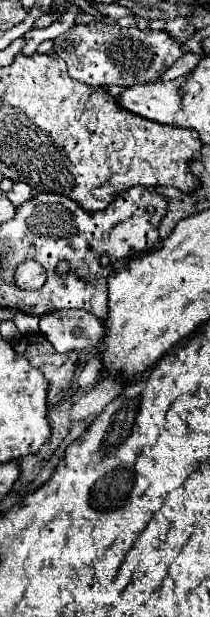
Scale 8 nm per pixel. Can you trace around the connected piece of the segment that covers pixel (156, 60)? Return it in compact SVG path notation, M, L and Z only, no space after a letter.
M81 23L65 31L53 41L53 51L67 63L69 75L85 85L123 85L131 87L137 81L149 83L173 65L183 55L181 45L165 31L151 31L139 27L119 27L105 23Z

